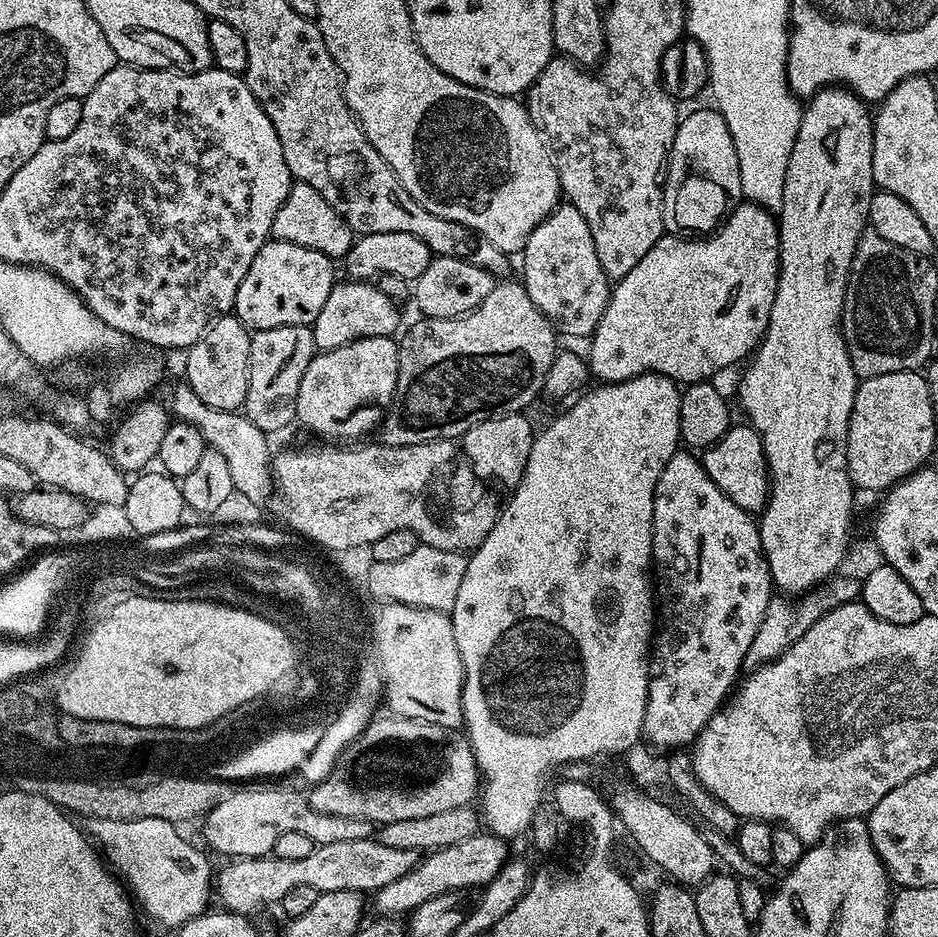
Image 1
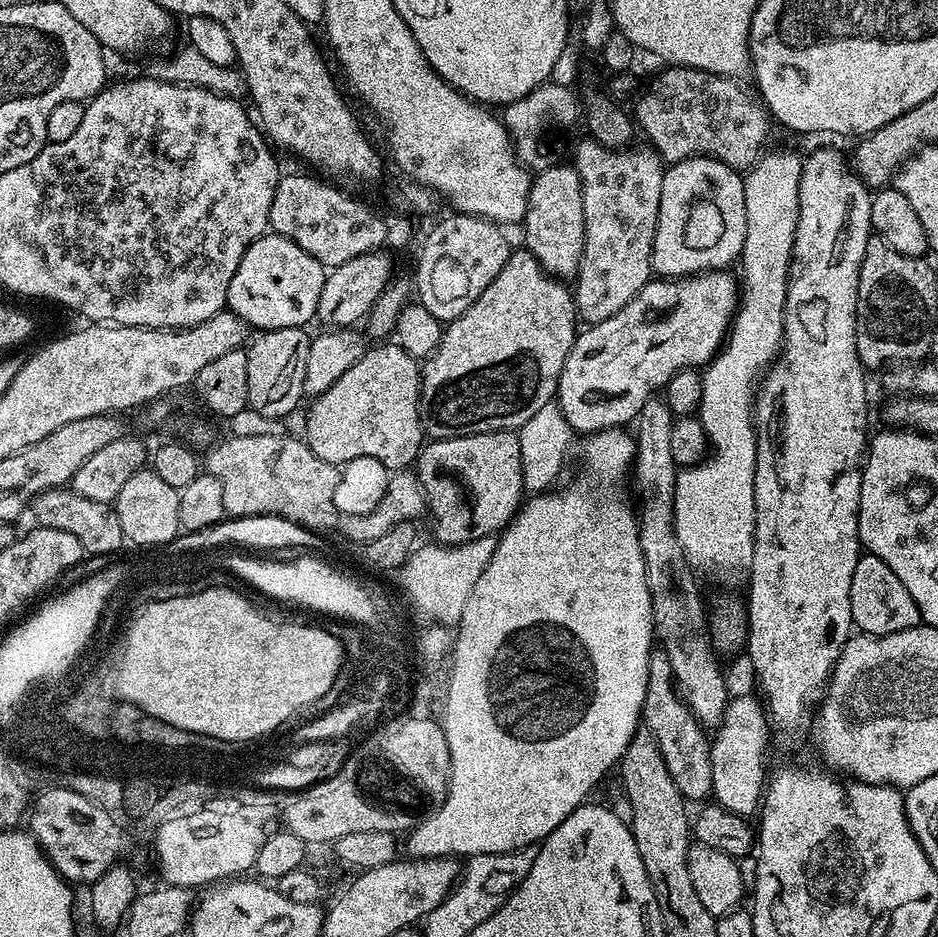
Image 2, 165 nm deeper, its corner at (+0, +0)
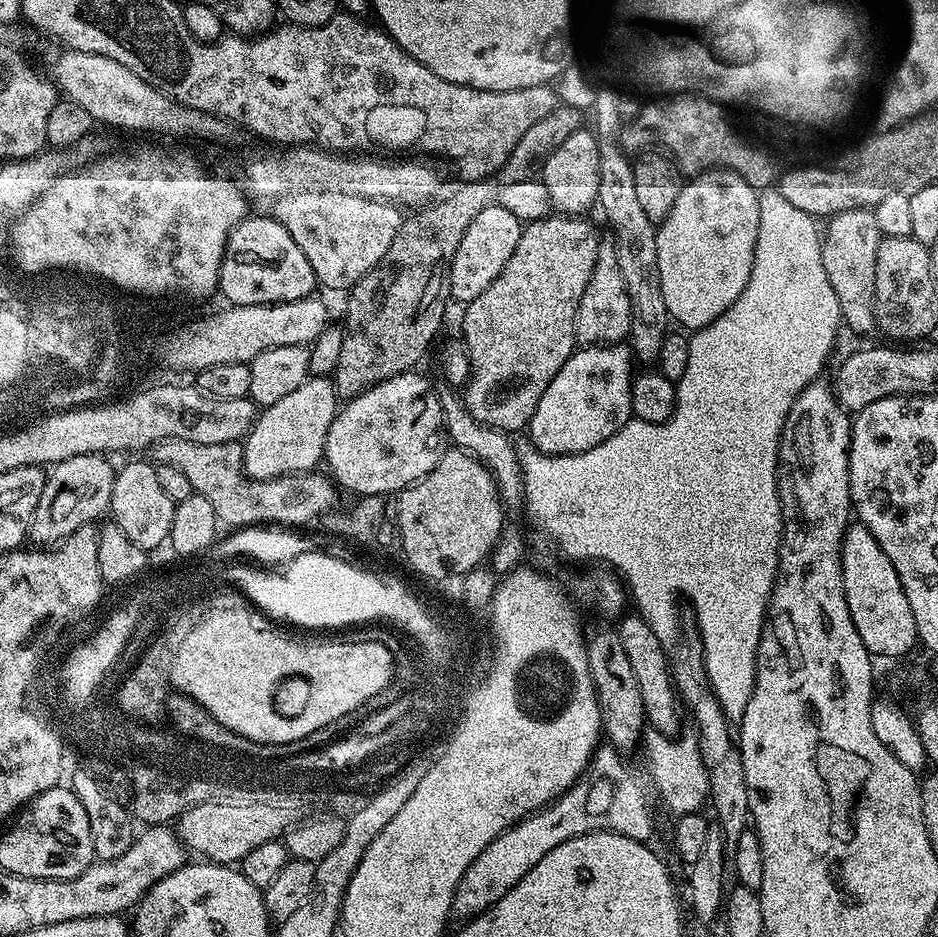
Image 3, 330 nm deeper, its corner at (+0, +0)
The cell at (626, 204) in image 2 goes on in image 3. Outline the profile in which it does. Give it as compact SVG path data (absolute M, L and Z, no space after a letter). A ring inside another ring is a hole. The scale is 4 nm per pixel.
M601 243L593 262L590 282L582 290L582 302L578 302L578 314L574 318L576 342L580 346L607 346L619 344L629 339L631 330L631 304L626 292L622 274L618 270L613 245Z

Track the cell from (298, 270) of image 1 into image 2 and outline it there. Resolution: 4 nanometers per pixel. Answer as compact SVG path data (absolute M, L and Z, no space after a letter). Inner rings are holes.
M265 234L242 254L242 262L238 262L234 278L230 278L227 311L256 330L304 328L316 320L325 275L325 268L294 241Z

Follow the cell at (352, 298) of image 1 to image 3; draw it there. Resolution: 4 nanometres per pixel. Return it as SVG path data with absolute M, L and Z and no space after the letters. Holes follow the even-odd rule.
M309 375L286 398L267 405L242 441L244 470L254 480L313 471L323 461L326 434L338 411L336 385L328 376Z

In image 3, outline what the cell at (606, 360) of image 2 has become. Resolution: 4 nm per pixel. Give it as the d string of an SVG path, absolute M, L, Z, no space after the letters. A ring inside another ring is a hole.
M623 343L577 347L546 386L546 394L538 398L538 406L526 425L534 447L547 456L566 456L606 442L633 419L632 366L633 357Z

